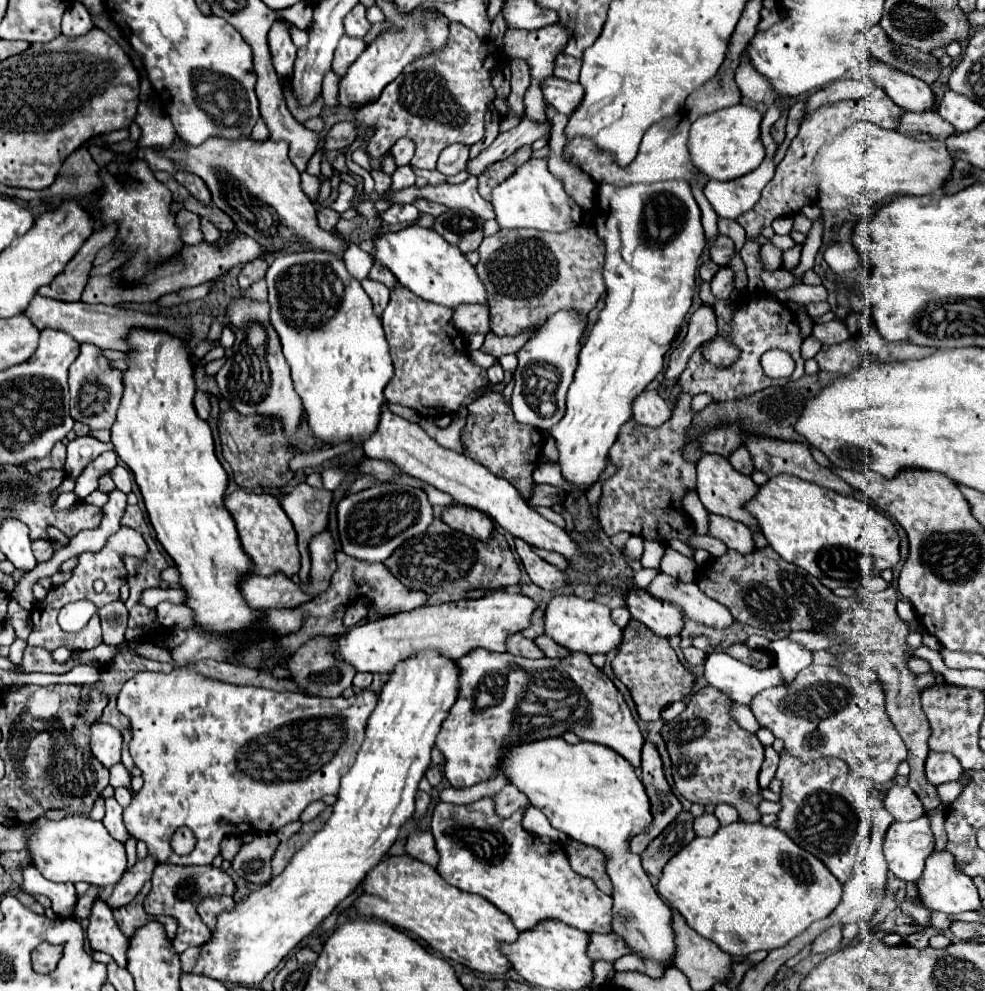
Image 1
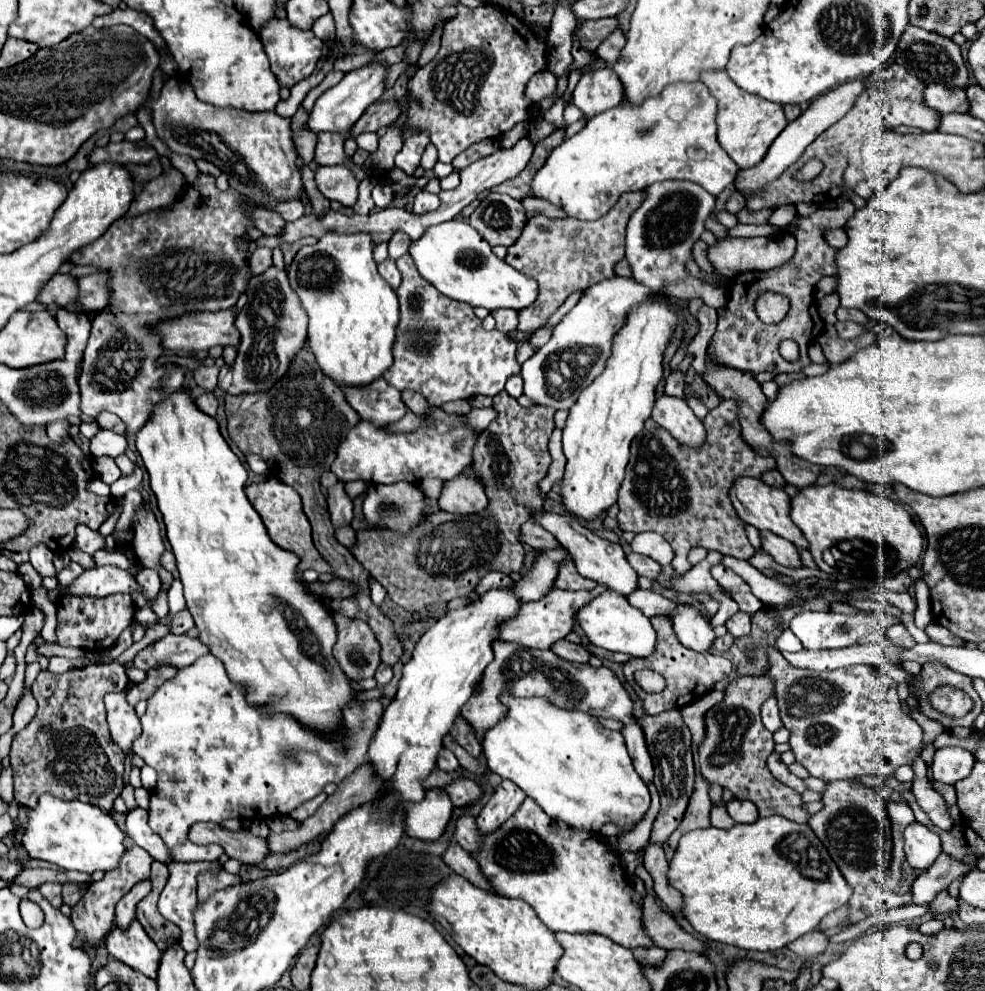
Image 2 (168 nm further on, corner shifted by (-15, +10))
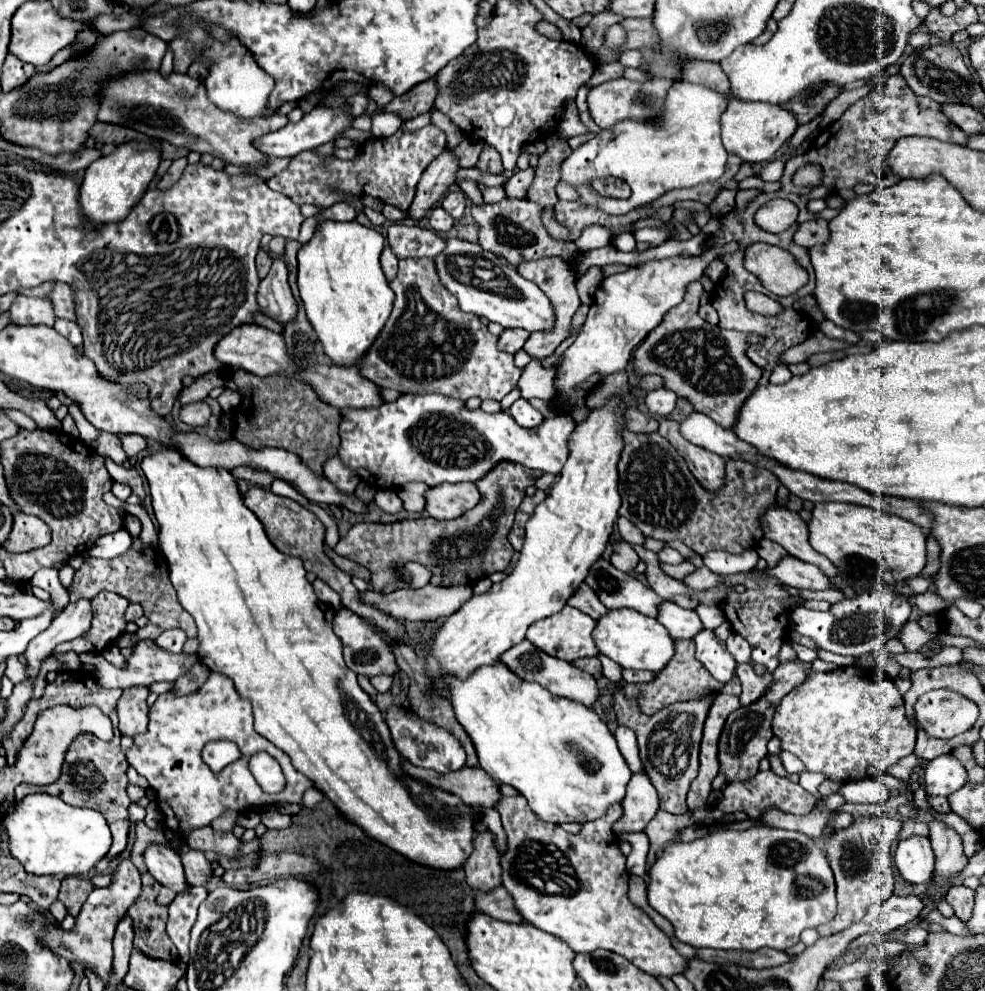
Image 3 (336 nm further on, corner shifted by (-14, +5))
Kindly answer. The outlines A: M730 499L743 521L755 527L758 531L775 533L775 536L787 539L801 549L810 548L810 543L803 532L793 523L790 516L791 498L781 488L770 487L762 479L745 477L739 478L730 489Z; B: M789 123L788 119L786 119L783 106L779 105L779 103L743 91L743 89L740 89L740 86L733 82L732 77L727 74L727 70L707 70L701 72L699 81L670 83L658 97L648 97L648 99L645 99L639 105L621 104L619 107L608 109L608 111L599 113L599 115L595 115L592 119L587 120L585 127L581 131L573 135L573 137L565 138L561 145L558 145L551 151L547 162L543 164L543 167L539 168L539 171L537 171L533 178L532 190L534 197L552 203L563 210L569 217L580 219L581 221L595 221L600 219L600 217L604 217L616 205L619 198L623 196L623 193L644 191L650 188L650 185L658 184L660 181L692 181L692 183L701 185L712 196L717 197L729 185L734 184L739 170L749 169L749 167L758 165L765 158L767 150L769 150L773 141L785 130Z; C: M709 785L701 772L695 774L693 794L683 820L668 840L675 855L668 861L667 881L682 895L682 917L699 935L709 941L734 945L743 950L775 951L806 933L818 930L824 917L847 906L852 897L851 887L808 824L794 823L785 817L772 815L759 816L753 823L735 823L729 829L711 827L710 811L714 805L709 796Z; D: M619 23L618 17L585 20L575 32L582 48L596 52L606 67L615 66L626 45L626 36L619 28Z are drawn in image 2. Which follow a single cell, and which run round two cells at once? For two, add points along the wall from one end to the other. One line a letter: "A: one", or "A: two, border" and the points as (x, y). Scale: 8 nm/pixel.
A: one
B: two, border (700, 79), (717, 102), (715, 117), (716, 138), (739, 169)
C: two, border (709, 827), (690, 830), (678, 841), (676, 849)
D: two, border (618, 28), (598, 45), (596, 51)

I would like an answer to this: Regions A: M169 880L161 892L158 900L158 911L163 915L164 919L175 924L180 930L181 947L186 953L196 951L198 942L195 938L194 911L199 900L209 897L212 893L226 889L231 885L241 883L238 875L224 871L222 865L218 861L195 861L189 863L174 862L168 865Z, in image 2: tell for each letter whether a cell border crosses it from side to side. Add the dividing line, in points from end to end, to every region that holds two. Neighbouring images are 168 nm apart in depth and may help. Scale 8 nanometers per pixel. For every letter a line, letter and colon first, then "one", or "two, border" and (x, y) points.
A: two, border (221, 868), (201, 871), (196, 876), (196, 893), (199, 899)

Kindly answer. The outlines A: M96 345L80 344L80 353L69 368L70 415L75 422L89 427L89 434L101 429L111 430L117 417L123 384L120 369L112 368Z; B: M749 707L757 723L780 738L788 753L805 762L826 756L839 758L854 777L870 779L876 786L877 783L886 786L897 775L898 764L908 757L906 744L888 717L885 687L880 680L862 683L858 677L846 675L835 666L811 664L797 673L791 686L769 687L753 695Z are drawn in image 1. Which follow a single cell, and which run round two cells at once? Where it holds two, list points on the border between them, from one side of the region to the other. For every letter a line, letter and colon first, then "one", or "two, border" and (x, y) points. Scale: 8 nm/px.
A: one
B: one

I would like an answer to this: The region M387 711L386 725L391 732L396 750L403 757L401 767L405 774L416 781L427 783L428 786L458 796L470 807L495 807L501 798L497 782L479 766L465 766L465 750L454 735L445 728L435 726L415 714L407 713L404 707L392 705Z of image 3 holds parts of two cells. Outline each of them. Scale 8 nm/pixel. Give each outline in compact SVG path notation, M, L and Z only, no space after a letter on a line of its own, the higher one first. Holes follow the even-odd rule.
M392 705L387 711L385 714L386 725L391 732L396 750L403 759L413 762L414 766L434 770L439 774L446 774L463 768L466 763L465 750L460 742L454 738L454 735L447 732L445 728L435 726L435 724L427 722L415 714L407 713L407 709L404 707Z
M402 759L401 767L410 778L454 794L470 807L495 807L501 798L497 782L479 766L464 765L458 771L439 774L434 770L414 766L413 762Z

